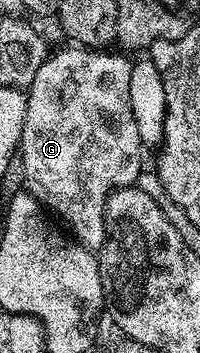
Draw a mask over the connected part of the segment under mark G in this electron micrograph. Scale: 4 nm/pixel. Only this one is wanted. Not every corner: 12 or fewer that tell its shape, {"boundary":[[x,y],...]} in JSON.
{"boundary":[[52,50],[25,91],[26,190],[102,248],[145,145],[132,60]]}

